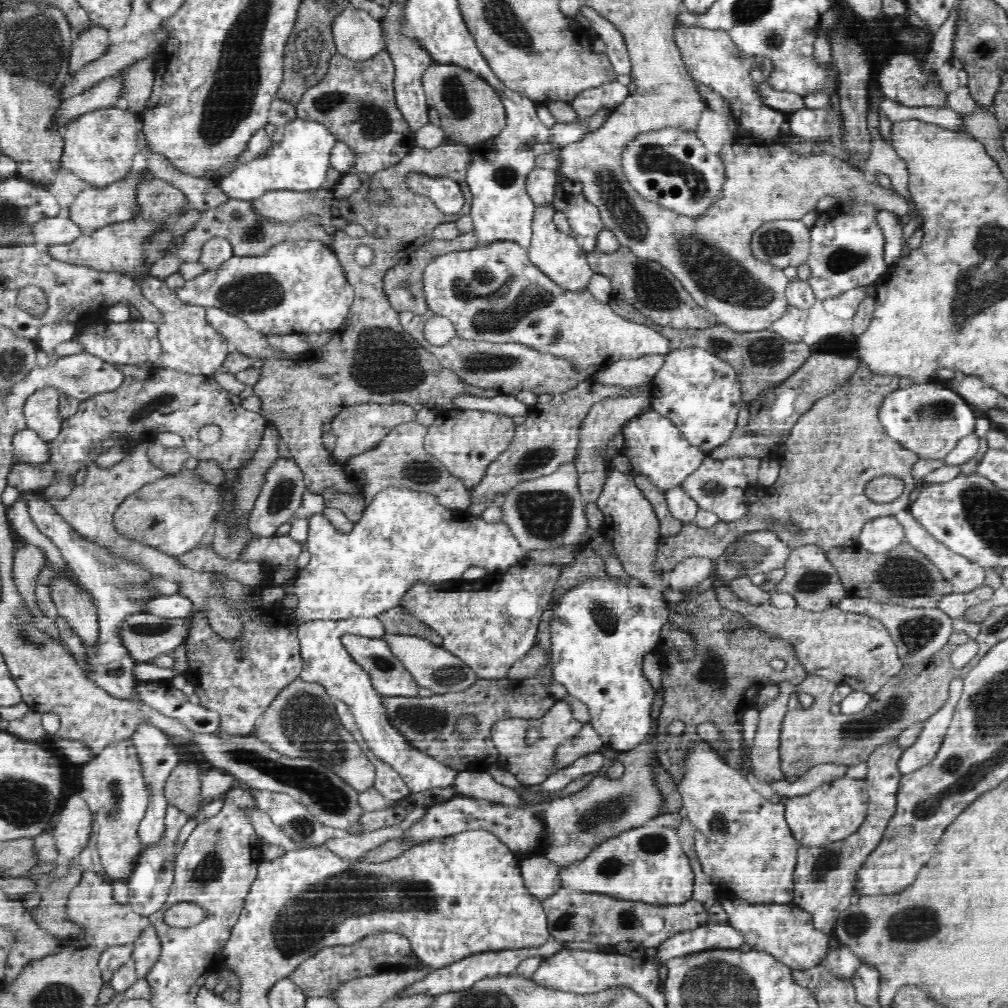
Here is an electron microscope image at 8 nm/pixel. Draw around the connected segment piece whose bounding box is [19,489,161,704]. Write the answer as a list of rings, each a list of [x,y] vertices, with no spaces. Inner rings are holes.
[[[24,489],[19,492],[19,498],[26,502],[28,512],[36,527],[52,539],[52,542],[60,549],[75,582],[87,590],[87,594],[90,594],[96,607],[99,618],[100,642],[98,645],[100,648],[91,650],[90,646],[85,646],[88,664],[84,665],[78,660],[86,672],[86,677],[116,698],[143,704],[142,700],[137,698],[138,680],[132,675],[137,662],[130,656],[128,648],[121,640],[121,628],[126,618],[144,612],[146,604],[161,595],[161,591],[152,589],[148,585],[159,577],[150,569],[146,569],[141,561],[126,559],[120,553],[110,551],[110,547],[106,547],[104,543],[82,537],[82,534],[78,534],[70,522],[66,522],[64,516],[49,503],[42,490]]]

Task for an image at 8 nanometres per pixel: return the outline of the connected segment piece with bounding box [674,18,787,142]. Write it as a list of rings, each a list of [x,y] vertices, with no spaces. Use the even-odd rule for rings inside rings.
[[[678,18],[675,20],[674,30],[675,44],[692,80],[722,95],[730,105],[731,116],[739,125],[744,126],[748,134],[769,142],[780,134],[787,115],[769,108],[762,102],[758,93],[758,83],[750,77],[747,59],[740,55],[739,49],[735,47],[726,31],[686,26],[680,23]]]

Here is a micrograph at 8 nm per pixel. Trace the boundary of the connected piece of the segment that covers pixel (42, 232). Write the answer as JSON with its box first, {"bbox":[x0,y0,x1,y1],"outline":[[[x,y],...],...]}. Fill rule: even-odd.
{"bbox":[33,215,84,250],"outline":[[[58,215],[41,220],[34,226],[33,232],[35,245],[42,250],[47,250],[56,244],[68,244],[82,234],[84,232],[70,220],[70,217],[61,218]]]}

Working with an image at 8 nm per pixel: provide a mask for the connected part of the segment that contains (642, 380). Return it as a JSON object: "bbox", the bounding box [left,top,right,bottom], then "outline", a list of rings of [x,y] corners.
{"bbox":[594,354,665,387],"outline":[[[648,354],[642,358],[624,358],[598,370],[594,377],[606,385],[620,385],[625,387],[640,386],[650,381],[664,364],[665,356]]]}

